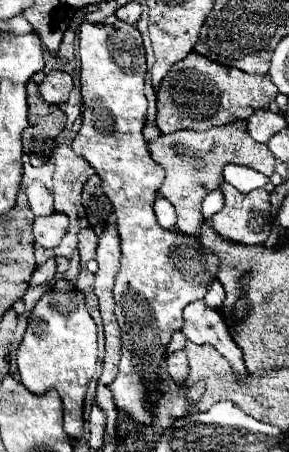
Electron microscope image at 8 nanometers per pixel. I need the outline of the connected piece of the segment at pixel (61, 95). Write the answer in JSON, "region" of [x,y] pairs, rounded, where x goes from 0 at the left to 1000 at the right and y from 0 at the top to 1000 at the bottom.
{"region":[[[204,155],[170,159],[170,164],[156,168],[156,177],[149,177],[149,186],[135,186],[135,204],[142,204],[149,221],[156,221],[163,230],[190,230],[190,235],[218,230],[218,226],[239,217],[246,195],[253,195],[253,173],[246,173],[246,164],[204,159]]]}

